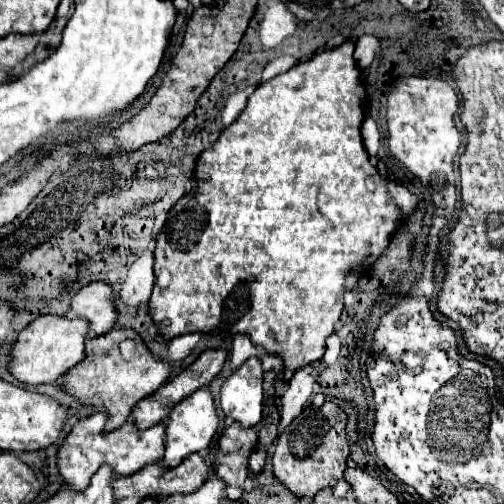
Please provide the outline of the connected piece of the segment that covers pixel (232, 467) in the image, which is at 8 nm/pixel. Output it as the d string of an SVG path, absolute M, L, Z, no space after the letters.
M232 423L220 437L220 449L212 459L216 475L226 481L228 499L238 499L244 493L244 481L250 477L248 457L258 443L256 427L240 427Z

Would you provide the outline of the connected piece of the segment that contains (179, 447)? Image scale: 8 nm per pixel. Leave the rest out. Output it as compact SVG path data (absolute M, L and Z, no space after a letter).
M200 387L198 391L192 393L192 397L182 399L170 411L170 417L166 423L166 453L164 453L162 465L164 467L176 467L186 455L206 449L210 445L212 437L216 435L218 425L220 425L218 409L214 405L214 397L212 397L212 391L208 387Z

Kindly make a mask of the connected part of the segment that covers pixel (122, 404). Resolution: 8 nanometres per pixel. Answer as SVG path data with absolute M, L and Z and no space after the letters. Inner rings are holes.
M112 329L110 333L86 341L86 359L66 373L64 387L68 393L82 399L82 403L86 405L94 405L94 407L104 405L104 409L110 415L106 423L106 431L112 431L122 427L130 417L134 405L140 399L150 397L158 387L162 387L168 381L170 373L172 373L170 363L154 357L134 329ZM126 339L136 343L132 351L132 359L124 359L124 355L120 353L120 343Z

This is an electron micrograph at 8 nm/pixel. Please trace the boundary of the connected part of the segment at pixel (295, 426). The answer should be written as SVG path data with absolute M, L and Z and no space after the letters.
M326 401L322 407L308 405L280 435L274 449L274 475L298 497L314 497L324 487L334 487L338 499L350 493L350 483L344 481L348 467L350 439L346 435L348 415L334 401Z

